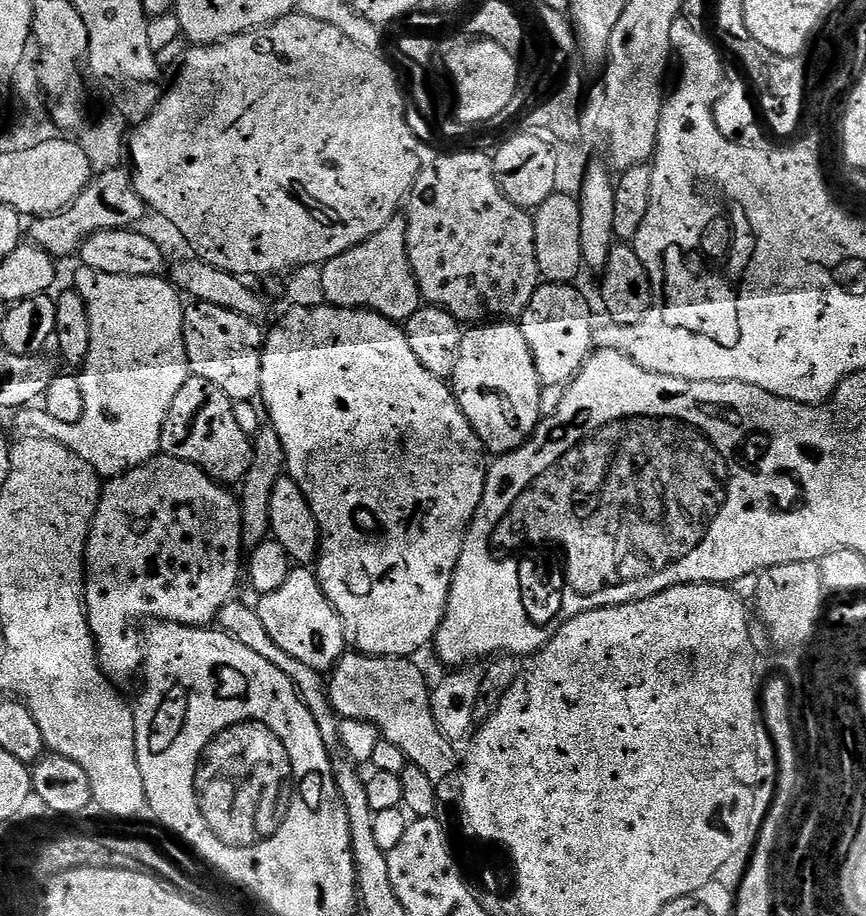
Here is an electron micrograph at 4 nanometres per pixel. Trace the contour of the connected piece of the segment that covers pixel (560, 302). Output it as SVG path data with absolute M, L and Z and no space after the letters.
M541 283L530 298L530 306L518 323L534 354L534 366L544 386L564 386L576 379L584 363L594 351L592 345L592 308L588 300L572 284Z

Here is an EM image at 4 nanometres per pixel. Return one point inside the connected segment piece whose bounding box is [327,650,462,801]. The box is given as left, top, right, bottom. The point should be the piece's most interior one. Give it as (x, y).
(391, 692)

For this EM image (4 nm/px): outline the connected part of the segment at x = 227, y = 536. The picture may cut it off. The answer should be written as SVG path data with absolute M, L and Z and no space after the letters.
M155 456L150 462L138 466L120 476L113 476L103 485L100 501L92 519L92 529L88 532L88 546L84 549L84 611L88 614L88 625L92 637L96 639L96 655L100 658L100 669L113 682L128 680L141 671L144 663L145 645L142 643L142 625L145 622L165 624L185 624L191 628L208 628L219 617L220 608L237 595L236 583L242 580L242 518L240 501L235 491L229 490L219 480L213 480L201 468L173 456Z

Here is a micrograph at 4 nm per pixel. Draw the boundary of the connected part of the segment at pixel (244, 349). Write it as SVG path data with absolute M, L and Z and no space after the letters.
M192 302L184 309L184 345L188 366L193 376L214 382L218 390L226 393L233 402L255 401L262 386L262 354L265 333L255 319L243 316L222 306Z

